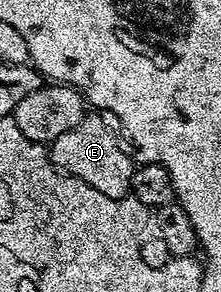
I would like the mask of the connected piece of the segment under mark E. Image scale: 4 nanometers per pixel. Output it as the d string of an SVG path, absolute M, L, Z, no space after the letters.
M88 113L84 115L81 125L73 125L69 133L61 133L61 137L51 140L49 154L58 171L85 181L85 185L97 189L97 193L105 193L105 197L125 199L131 195L131 182L137 163L128 148L119 144L110 126L112 124L102 114Z

